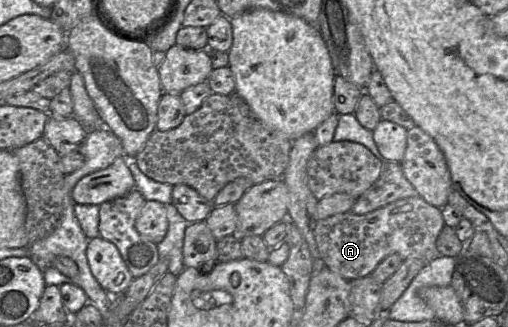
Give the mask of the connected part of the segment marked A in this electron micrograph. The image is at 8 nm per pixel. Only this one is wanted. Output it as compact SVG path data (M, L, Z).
M418 196L399 199L364 215L348 212L319 220L315 223L314 236L319 258L324 265L346 280L356 280L370 276L378 264L391 254L398 254L403 260L419 258L427 264L432 262L440 256L436 241L444 226L441 209Z

